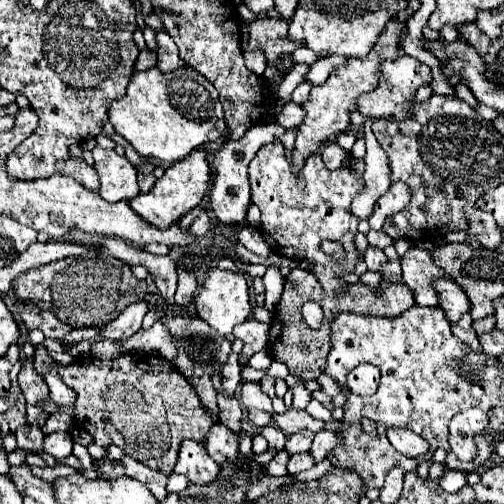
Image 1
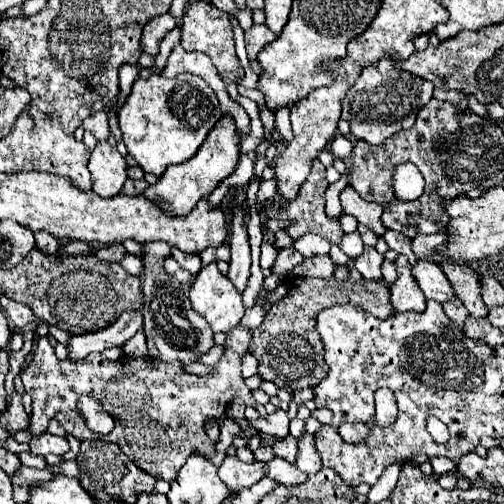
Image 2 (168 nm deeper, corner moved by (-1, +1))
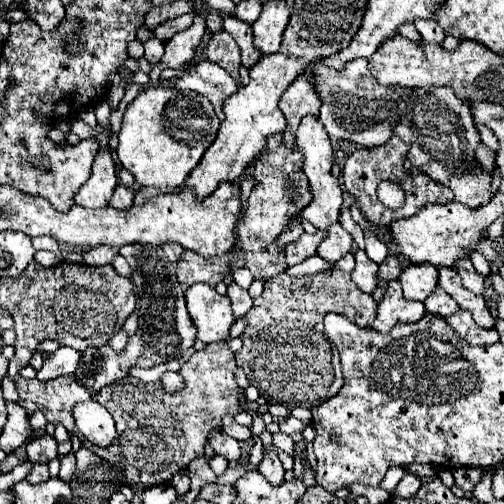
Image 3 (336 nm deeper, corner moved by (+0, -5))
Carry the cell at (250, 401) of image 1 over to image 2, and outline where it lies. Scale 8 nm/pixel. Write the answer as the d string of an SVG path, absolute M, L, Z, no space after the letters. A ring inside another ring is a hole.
M241 324L233 328L223 344L225 350L221 360L203 380L201 376L185 374L181 362L161 362L151 358L143 360L129 356L113 362L103 358L101 354L89 354L79 362L59 360L47 336L39 336L39 348L35 356L31 364L21 372L25 392L33 400L33 416L29 430L33 432L33 436L43 434L47 430L47 422L51 418L57 418L67 430L67 434L75 436L77 440L95 440L97 436L75 412L77 396L89 392L115 418L113 432L109 436L103 436L103 440L117 444L129 458L133 458L133 462L141 470L153 474L153 478L163 478L171 482L189 454L199 452L207 458L215 454L215 446L205 434L205 422L211 418L219 420L225 414L227 404L235 396L239 396L245 406L257 409L261 418L266 418L265 408L255 402L251 390L241 378L241 354L247 352L249 340L249 328Z

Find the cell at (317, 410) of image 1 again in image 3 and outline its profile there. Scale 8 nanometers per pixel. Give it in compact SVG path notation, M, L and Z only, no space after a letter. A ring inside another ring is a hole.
M290 416L284 422L280 422L280 430L284 434L296 434L296 432L302 432L304 430L304 422L298 420L298 418L294 418L294 416Z

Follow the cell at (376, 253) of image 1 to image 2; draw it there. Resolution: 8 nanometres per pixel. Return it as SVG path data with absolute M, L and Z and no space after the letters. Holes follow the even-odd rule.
M365 246L363 254L355 258L355 268L365 280L381 280L381 264L383 264L383 256L371 246Z

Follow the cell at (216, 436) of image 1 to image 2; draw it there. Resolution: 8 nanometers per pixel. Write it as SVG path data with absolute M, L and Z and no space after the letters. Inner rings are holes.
M225 456L221 468L219 468L219 478L227 484L231 492L241 492L243 488L251 488L255 482L259 482L265 476L264 462L253 462L255 464L245 464L237 456Z

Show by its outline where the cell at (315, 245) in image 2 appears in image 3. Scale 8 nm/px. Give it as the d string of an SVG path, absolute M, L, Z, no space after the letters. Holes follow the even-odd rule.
M334 224L328 228L328 236L318 244L316 254L334 264L342 254L350 250L350 246L352 246L350 234L340 224Z

